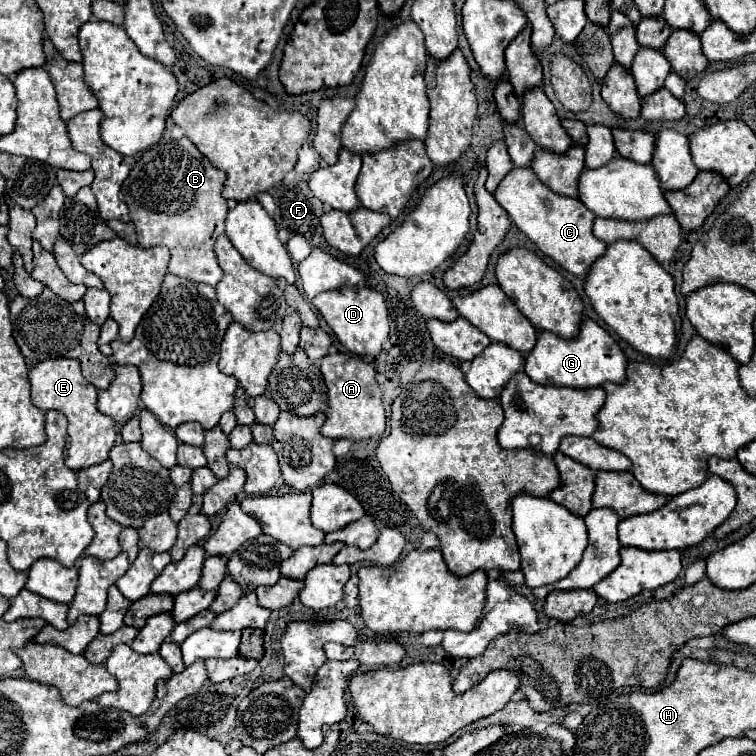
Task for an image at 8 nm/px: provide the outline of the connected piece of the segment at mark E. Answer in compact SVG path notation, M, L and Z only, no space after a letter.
M68 358L44 360L30 370L28 380L30 380L32 404L40 410L54 408L54 410L62 412L68 420L68 446L66 446L66 454L64 454L66 466L72 468L74 472L78 472L82 468L104 462L116 440L114 420L96 408L98 390L96 390L96 386L86 382L86 378L82 376L80 364L76 360L68 360Z

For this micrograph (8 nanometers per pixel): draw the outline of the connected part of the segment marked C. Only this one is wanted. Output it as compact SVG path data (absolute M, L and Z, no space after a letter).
M512 168L504 176L500 186L496 188L494 198L508 212L510 220L546 256L550 256L554 262L558 262L564 270L568 270L572 274L584 276L588 272L588 268L592 266L592 262L596 258L600 258L604 254L604 250L606 250L606 244L600 242L592 234L592 222L594 222L596 216L578 198L560 196L560 194L552 192L548 186L544 186L536 178L536 174L530 168L528 170Z

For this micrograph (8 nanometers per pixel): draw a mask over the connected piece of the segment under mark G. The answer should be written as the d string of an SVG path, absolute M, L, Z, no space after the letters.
M582 318L582 326L576 338L564 340L550 332L538 332L536 346L524 358L524 372L540 384L570 386L570 388L596 388L604 382L626 380L626 356L618 342L594 320Z

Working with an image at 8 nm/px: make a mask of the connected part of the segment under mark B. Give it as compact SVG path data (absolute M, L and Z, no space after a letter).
M186 136L172 142L158 142L132 166L122 184L122 200L130 210L130 220L136 224L138 244L142 248L160 244L170 248L170 274L210 286L220 282L222 268L212 246L224 234L228 214L226 200L222 198L224 180L226 174L214 168Z

